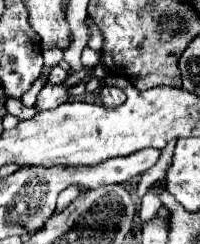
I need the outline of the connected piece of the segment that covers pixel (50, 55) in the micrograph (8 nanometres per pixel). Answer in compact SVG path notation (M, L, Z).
M47 49L47 51L43 51L43 59L45 59L45 65L43 65L43 71L41 71L41 75L43 75L43 83L48 81L51 69L57 67L57 65L63 61L61 53L63 53L61 49Z

